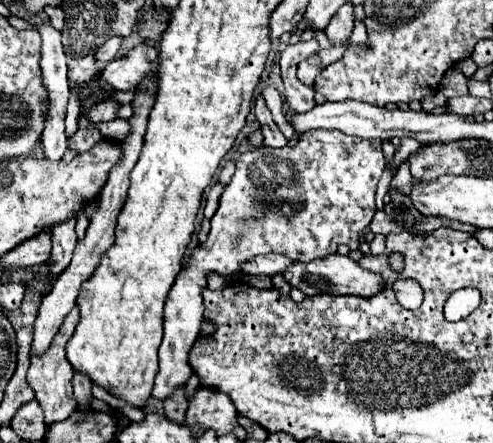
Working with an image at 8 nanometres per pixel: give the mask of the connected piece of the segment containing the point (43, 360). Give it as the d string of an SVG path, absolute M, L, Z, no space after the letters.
M74 306L72 312L64 318L64 324L60 326L60 330L54 336L52 344L48 346L48 350L42 356L32 356L34 360L32 360L30 370L28 370L28 384L34 388L36 400L38 400L40 408L44 410L46 426L50 426L54 422L60 422L60 420L66 420L78 408L78 404L74 400L74 394L72 394L72 382L70 382L72 380L72 374L74 374L74 368L66 360L66 344L68 344L68 340L74 334L74 328L78 324L78 318L80 318L80 310L78 310L78 306Z

